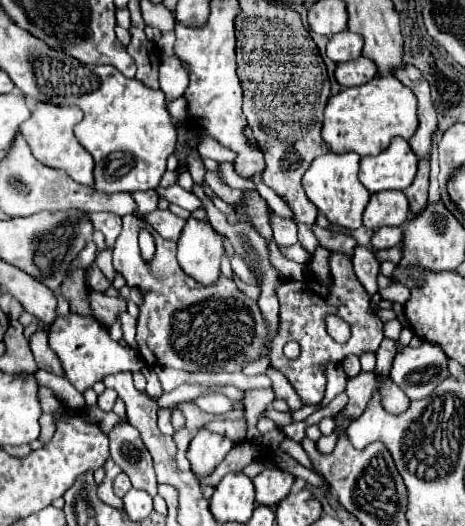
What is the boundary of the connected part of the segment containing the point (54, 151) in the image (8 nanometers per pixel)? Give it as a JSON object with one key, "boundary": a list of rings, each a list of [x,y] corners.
{"boundary":[[[38,103],[36,109],[32,111],[30,119],[26,123],[22,123],[20,131],[24,133],[32,155],[40,161],[46,163],[48,167],[54,169],[64,169],[74,181],[82,183],[82,185],[92,185],[92,155],[78,143],[78,139],[74,137],[72,129],[74,125],[82,119],[82,111],[76,105],[70,107],[60,107],[60,105],[52,105],[52,103]]]}

